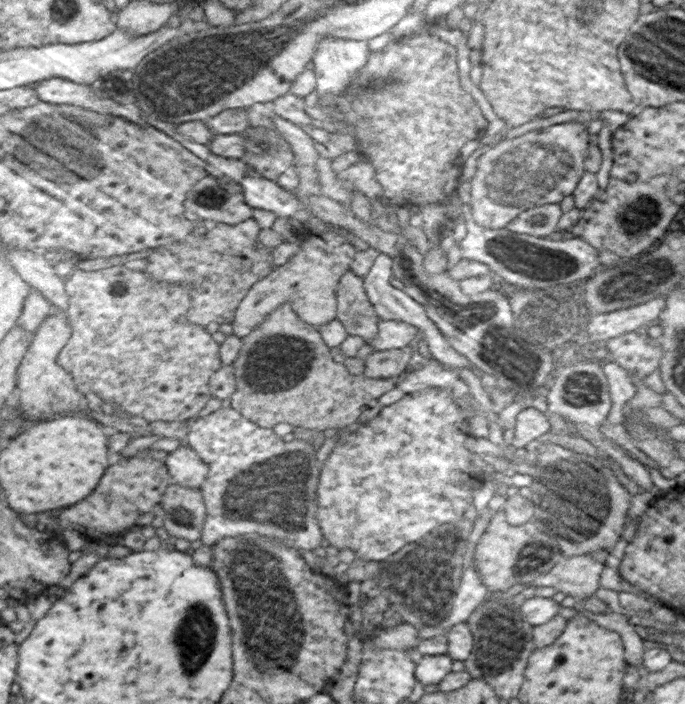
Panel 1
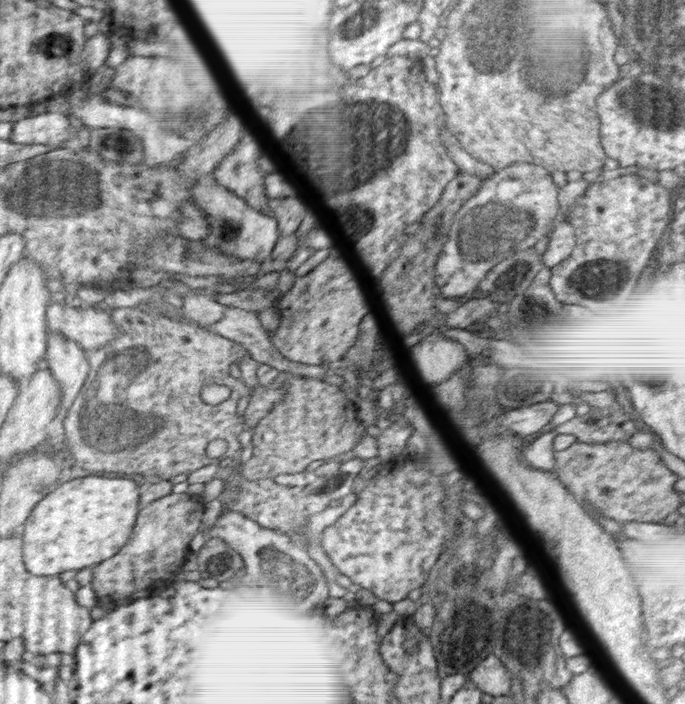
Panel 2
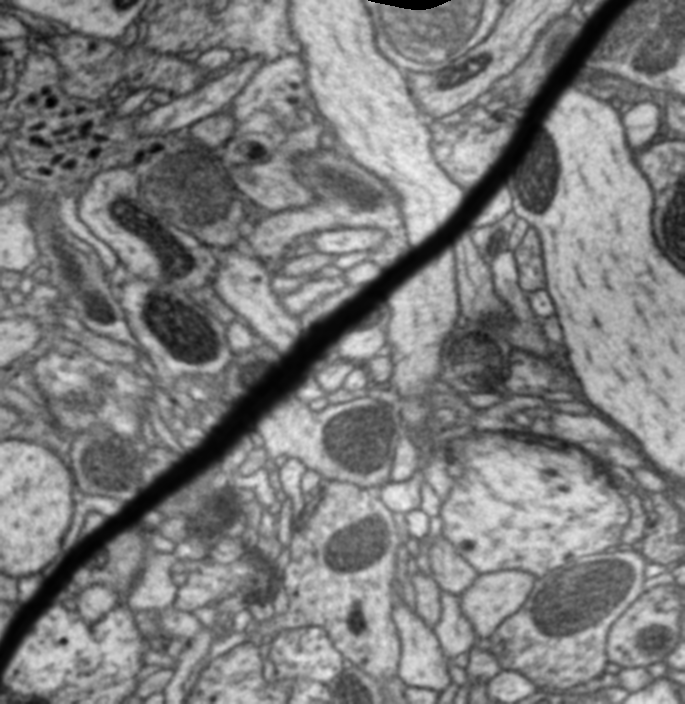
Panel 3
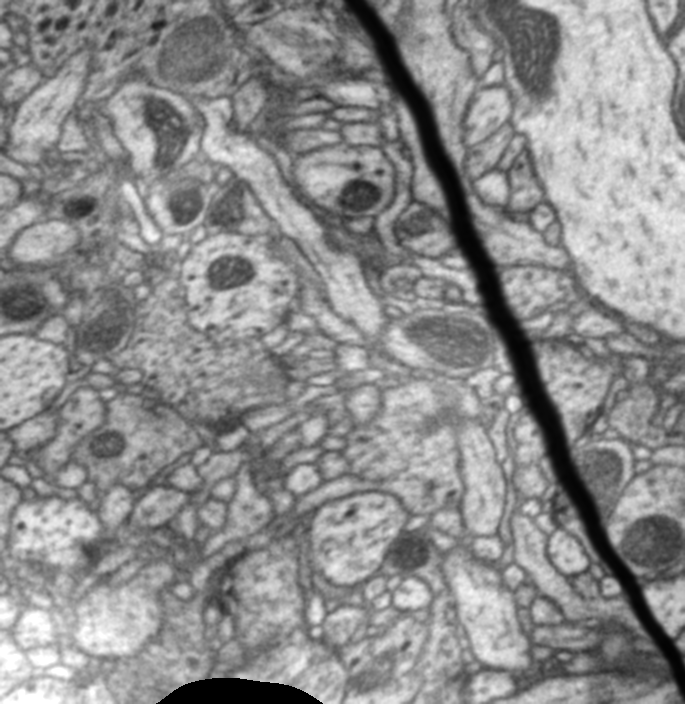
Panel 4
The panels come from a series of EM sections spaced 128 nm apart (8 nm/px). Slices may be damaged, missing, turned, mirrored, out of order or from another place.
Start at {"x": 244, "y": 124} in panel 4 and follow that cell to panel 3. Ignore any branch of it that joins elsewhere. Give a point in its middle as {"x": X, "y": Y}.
{"x": 356, "y": 197}

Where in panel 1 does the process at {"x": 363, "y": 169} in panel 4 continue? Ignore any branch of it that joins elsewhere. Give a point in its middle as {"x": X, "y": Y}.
{"x": 309, "y": 281}

